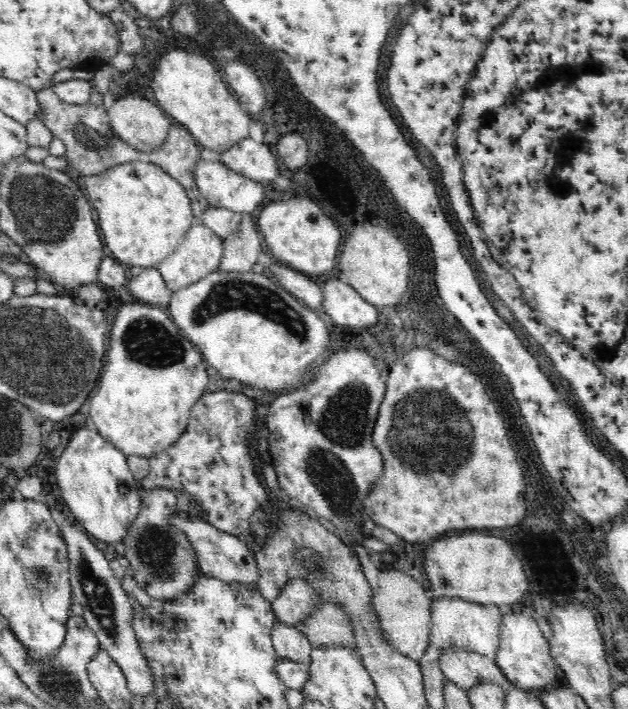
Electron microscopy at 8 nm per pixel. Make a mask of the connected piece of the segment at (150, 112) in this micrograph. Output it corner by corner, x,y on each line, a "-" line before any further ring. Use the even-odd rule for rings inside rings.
128,91
122,97
117,95
114,103
110,104
107,115
116,134
124,137
124,140
134,147
144,149
146,152
164,140
168,125
174,120
162,107

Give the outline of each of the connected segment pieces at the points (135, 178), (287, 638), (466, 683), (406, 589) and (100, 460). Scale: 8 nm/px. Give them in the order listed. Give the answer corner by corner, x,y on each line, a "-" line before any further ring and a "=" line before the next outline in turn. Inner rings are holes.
148,159
119,164
96,176
77,180
99,214
103,241
127,269
157,266
178,248
195,221
192,201
184,185
=
276,620
272,631
272,640
279,660
311,662
312,644
306,634
295,626
=
448,650
440,658
440,668
445,678
467,691
484,682
491,682
505,691
514,687
506,673
501,671
494,657
478,652
=
402,570
380,571
377,577
378,592
372,593
372,602
380,615
386,639
404,655
416,661
424,654
424,649
429,643
431,595
427,583
423,578
405,574
=
90,423
74,428
68,438
60,447
58,466
56,468
57,483
63,499
68,503
71,512
79,524
94,540
105,546
108,550
113,542
120,542
127,524
136,516
140,509
140,498
136,493
136,479
127,464
127,455
116,448
100,435
100,432

